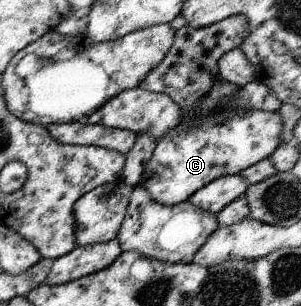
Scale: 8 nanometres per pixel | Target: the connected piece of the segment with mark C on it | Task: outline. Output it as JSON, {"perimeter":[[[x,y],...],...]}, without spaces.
{"perimeter":[[[220,80],[203,100],[185,108],[185,126],[181,126],[181,130],[173,130],[173,134],[157,140],[141,182],[156,202],[173,206],[187,201],[218,178],[243,173],[257,162],[269,159],[284,143],[280,138],[283,123],[278,112],[245,110],[223,122],[217,120],[225,110],[225,102],[229,102],[239,88],[237,84]]]}

